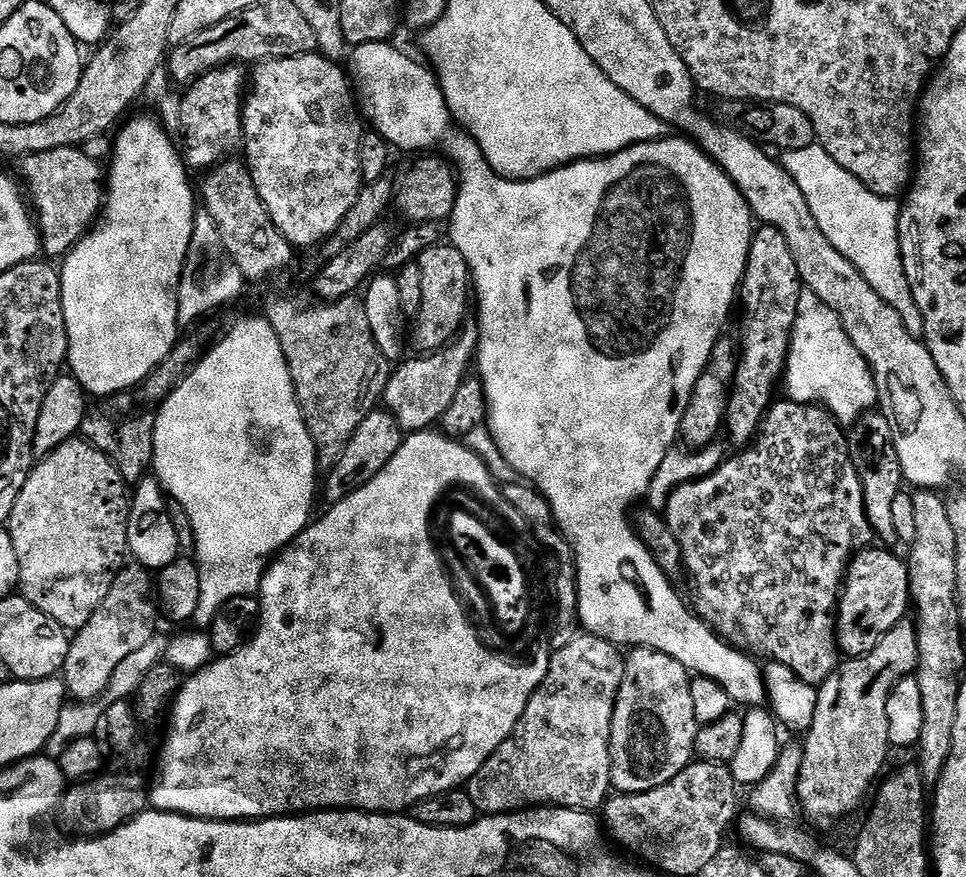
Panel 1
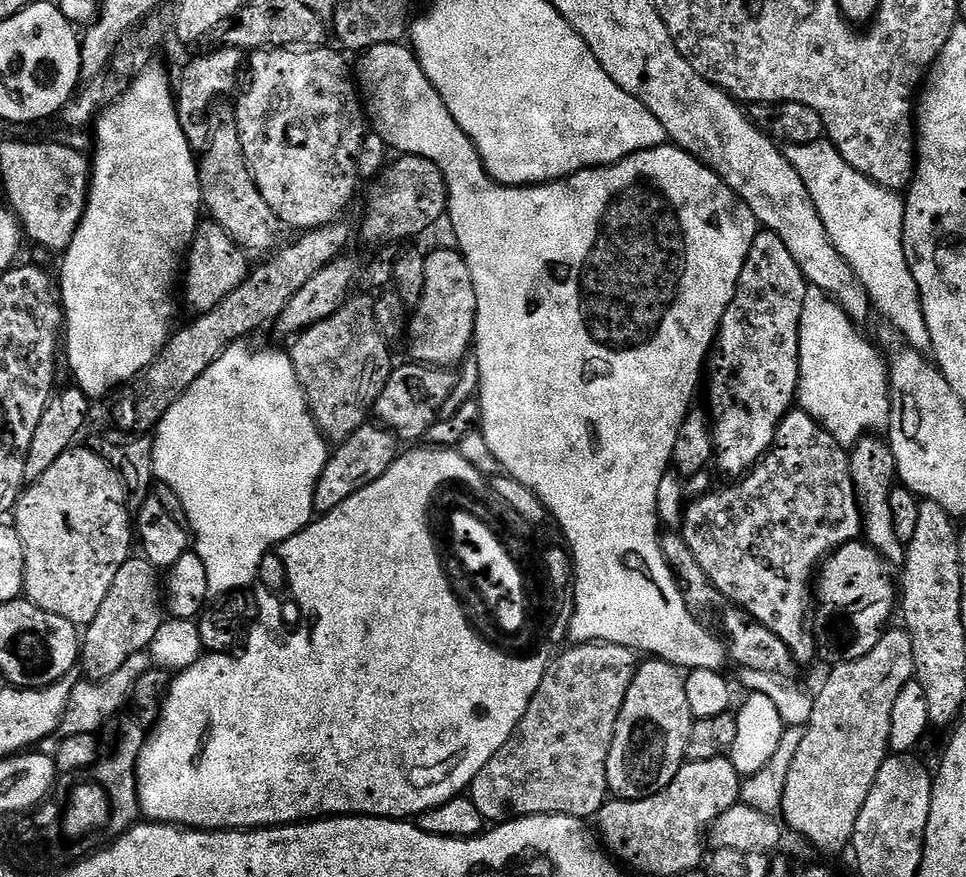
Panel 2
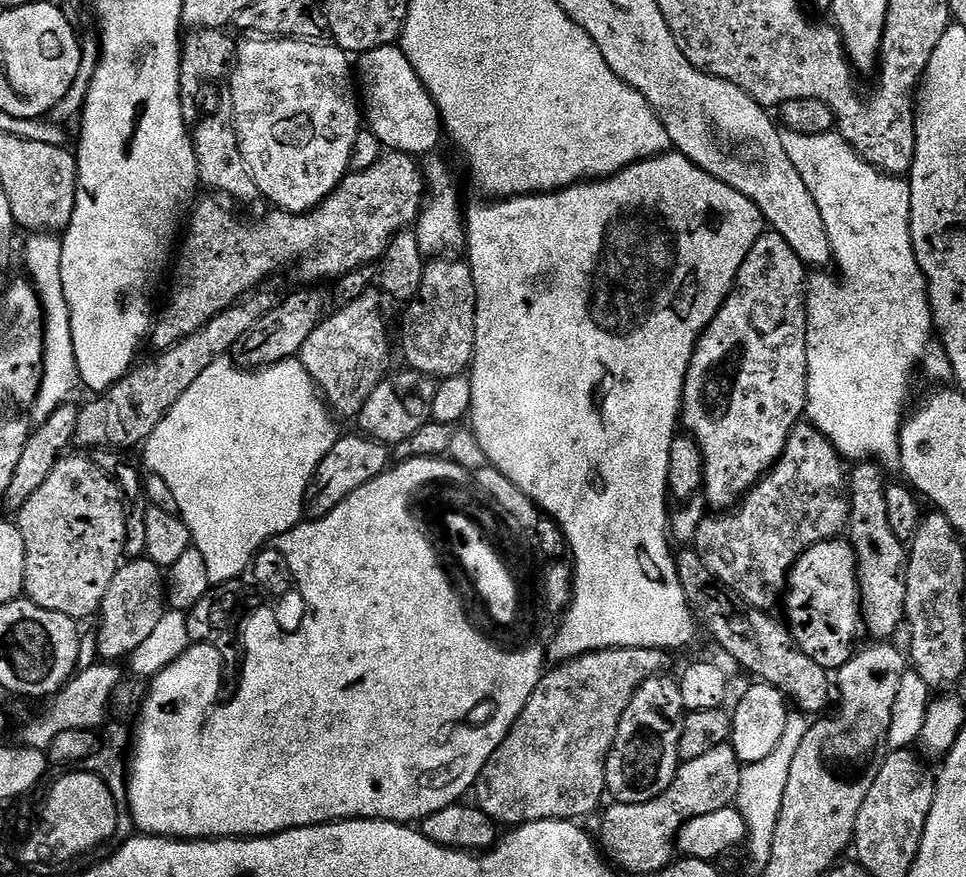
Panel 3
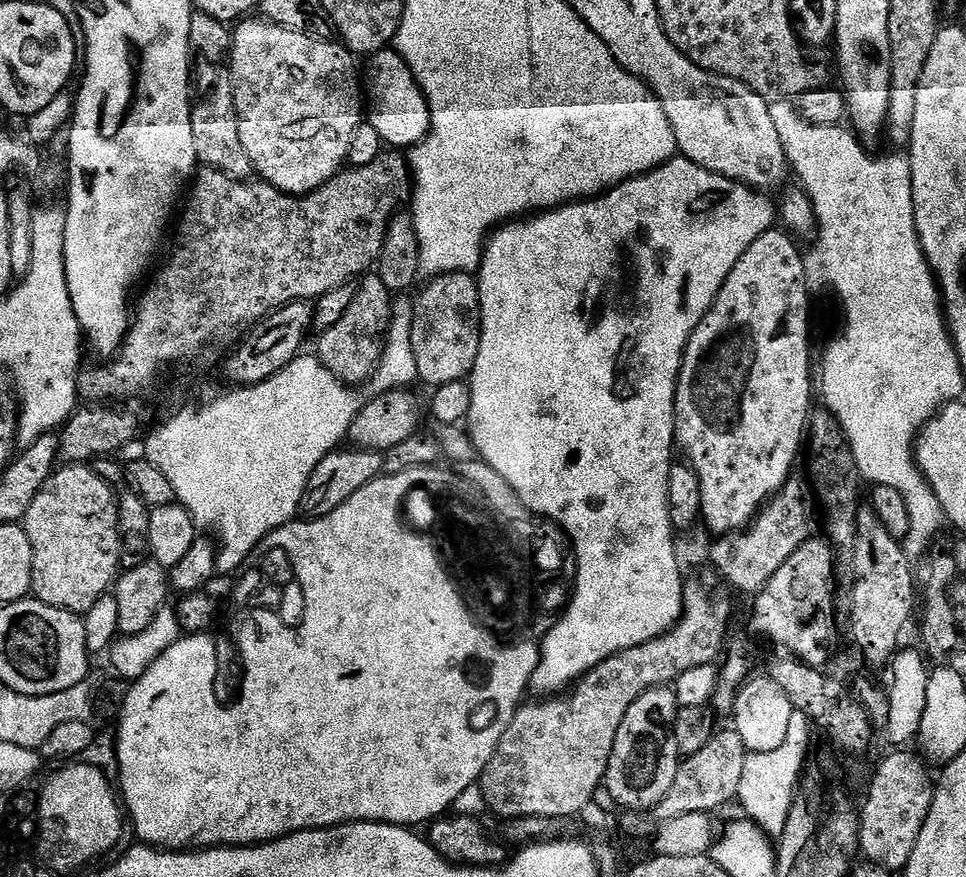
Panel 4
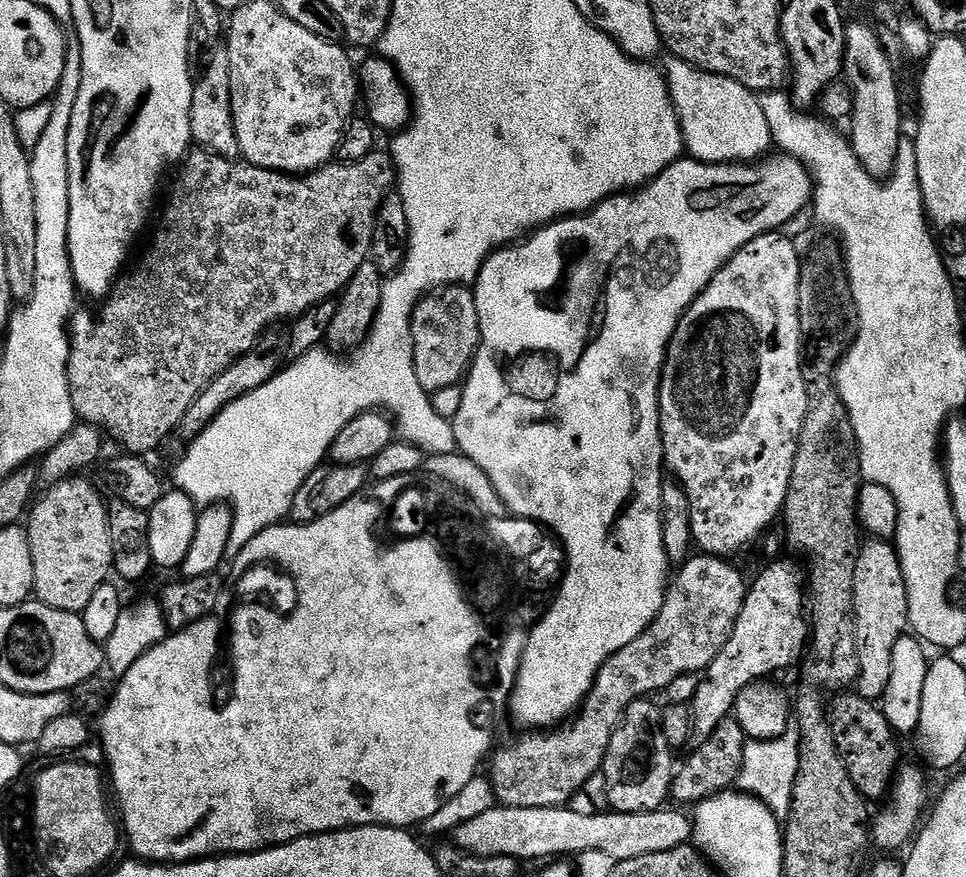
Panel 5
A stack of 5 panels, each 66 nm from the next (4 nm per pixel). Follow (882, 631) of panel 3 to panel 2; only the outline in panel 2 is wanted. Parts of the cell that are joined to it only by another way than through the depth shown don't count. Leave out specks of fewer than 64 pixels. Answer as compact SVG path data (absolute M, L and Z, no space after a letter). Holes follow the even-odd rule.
M869 434L862 437L857 444L851 445L848 461L856 491L856 501L860 507L860 526L863 539L889 564L903 565L906 546L894 530L894 517L890 510L890 494L898 484L892 447L888 445L887 439L876 434Z

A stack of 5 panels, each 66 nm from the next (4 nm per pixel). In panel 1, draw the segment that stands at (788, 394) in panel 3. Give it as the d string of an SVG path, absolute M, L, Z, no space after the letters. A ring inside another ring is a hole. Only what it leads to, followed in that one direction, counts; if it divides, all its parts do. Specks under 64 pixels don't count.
M760 226L752 233L752 245L744 271L744 281L738 289L739 307L744 307L744 317L740 320L738 340L742 345L736 362L736 377L728 398L726 432L732 435L736 446L752 443L764 415L774 403L772 395L776 384L781 383L788 363L788 351L792 341L794 322L798 314L798 302L802 295L802 285L798 266L794 266L794 254L786 246L786 238L778 230Z

